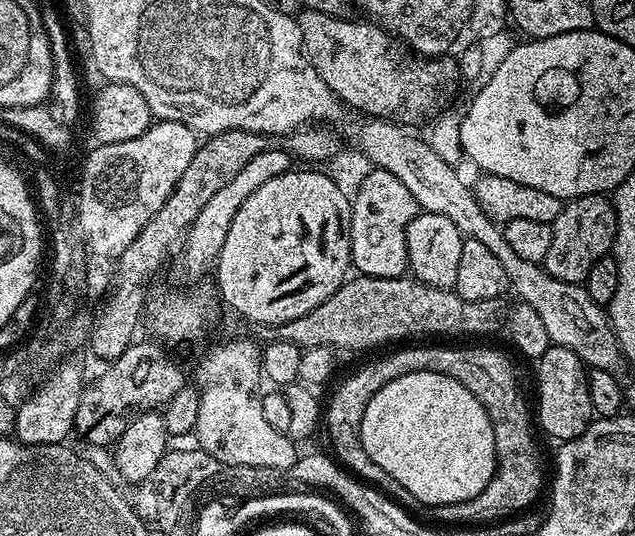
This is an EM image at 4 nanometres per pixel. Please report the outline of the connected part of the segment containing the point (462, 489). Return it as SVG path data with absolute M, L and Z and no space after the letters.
M406 373L382 385L370 397L366 413L362 413L360 442L378 469L390 473L406 493L416 498L417 504L425 503L428 509L478 497L496 471L496 434L486 409L466 385L442 373Z

